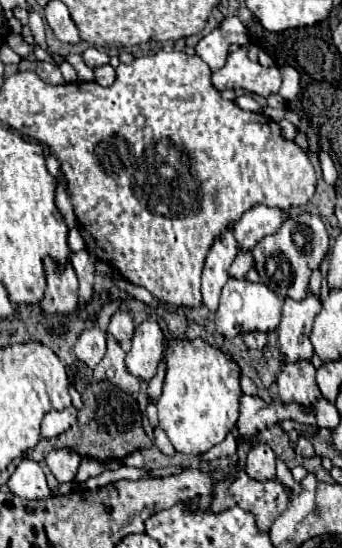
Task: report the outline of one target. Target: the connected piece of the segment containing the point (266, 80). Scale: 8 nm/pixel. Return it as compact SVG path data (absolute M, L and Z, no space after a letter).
M241 45L227 57L223 69L213 73L213 85L223 89L245 89L249 93L269 97L281 87L281 75L277 67L263 67L247 57L249 45Z

